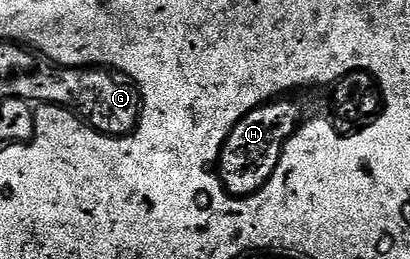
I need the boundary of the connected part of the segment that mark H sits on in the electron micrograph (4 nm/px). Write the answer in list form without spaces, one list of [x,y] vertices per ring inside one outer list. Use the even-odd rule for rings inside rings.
[[[353,65],[353,69],[337,73],[337,77],[329,77],[329,81],[288,85],[257,101],[253,109],[245,109],[245,113],[229,125],[229,133],[221,137],[217,168],[226,186],[242,185],[245,188],[242,190],[256,191],[273,185],[275,175],[271,170],[281,169],[285,149],[289,149],[290,143],[305,133],[309,125],[329,125],[341,141],[350,141],[352,137],[361,137],[361,133],[369,133],[385,113],[389,113],[389,93],[385,93],[379,74],[365,69],[365,65]],[[261,168],[265,168],[265,173],[257,173]]]

